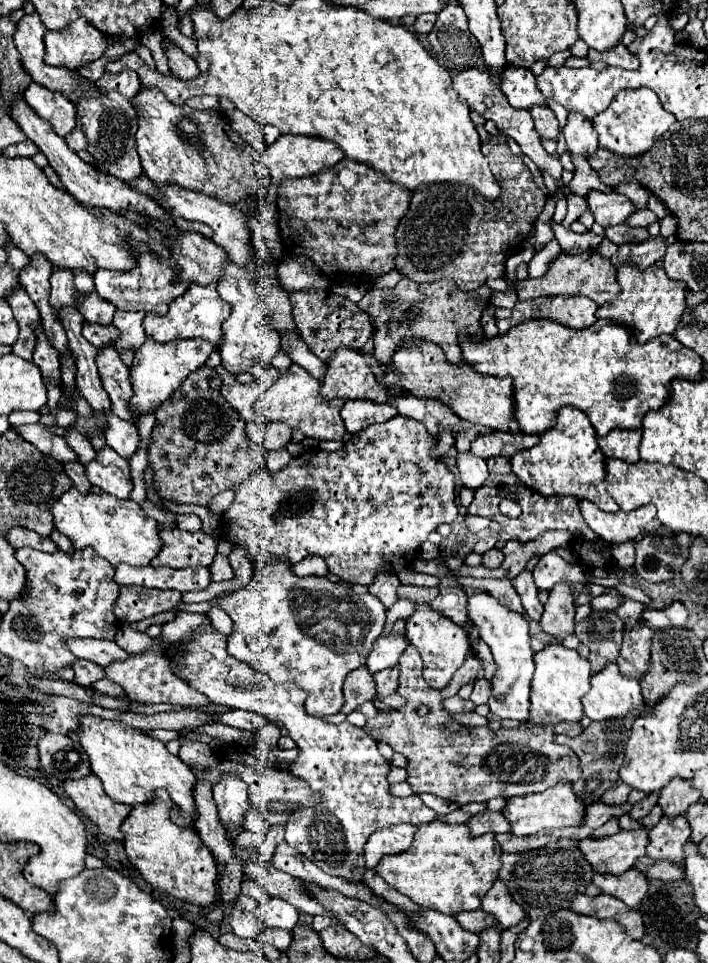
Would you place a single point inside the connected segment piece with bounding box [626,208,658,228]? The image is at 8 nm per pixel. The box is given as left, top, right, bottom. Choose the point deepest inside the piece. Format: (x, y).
(643, 217)

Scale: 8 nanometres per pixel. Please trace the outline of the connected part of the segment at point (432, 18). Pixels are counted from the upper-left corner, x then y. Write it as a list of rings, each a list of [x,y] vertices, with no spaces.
[[[420,14],[414,22],[414,30],[418,34],[428,34],[432,28],[434,28],[434,22],[436,22],[436,14]]]

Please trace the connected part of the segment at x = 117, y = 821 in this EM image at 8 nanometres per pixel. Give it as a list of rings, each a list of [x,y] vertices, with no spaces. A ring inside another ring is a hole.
[[[88,774],[80,780],[66,780],[64,790],[74,800],[76,808],[94,824],[98,824],[102,834],[114,840],[122,840],[120,826],[130,814],[132,806],[112,802],[112,798],[104,794],[102,782],[94,774]]]

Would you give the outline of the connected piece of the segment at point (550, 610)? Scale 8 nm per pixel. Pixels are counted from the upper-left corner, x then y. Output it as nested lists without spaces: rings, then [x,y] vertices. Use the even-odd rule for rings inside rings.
[[[558,582],[544,604],[544,614],[540,618],[540,626],[546,634],[552,636],[556,644],[560,644],[566,636],[574,634],[574,596],[570,582]]]

